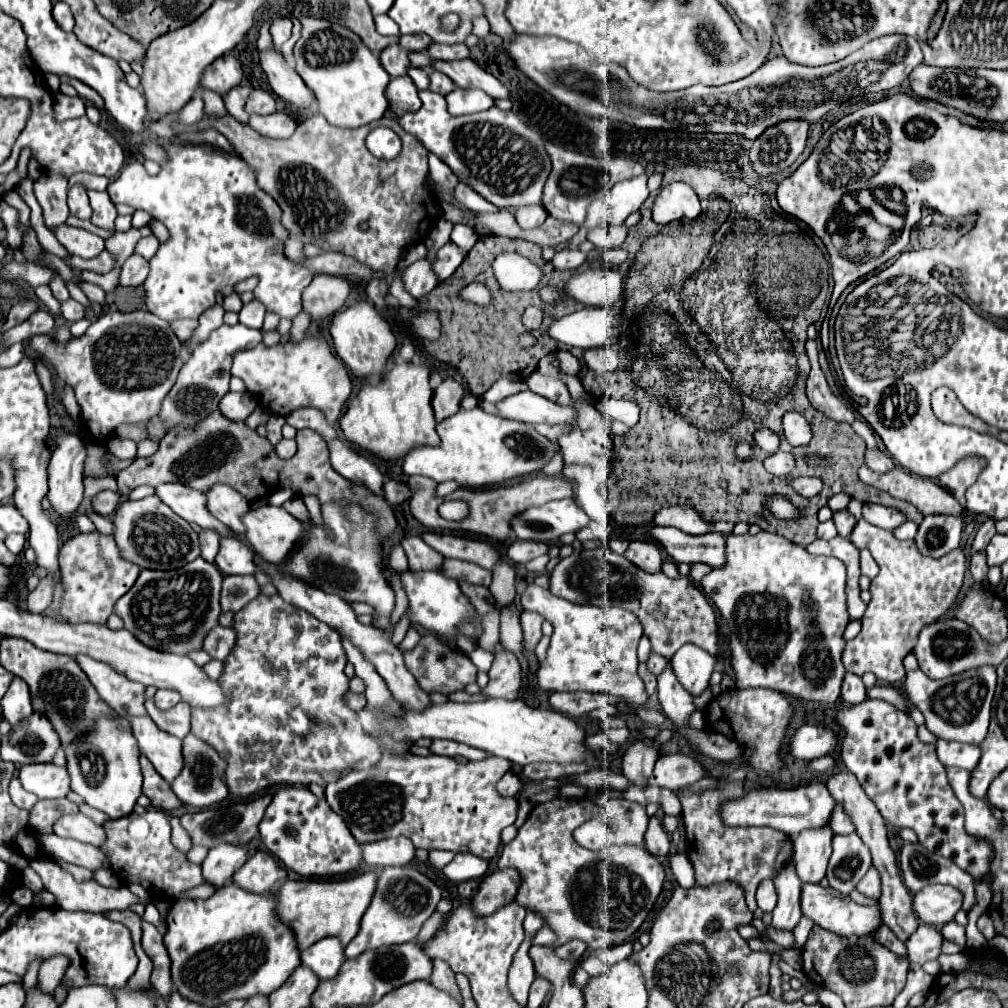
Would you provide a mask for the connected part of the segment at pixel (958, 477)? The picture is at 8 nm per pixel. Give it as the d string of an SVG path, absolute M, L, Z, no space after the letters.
M966 458L962 460L960 464L956 464L952 470L944 472L940 478L938 478L938 484L952 492L952 496L962 504L966 506L966 498L964 498L964 492L968 490L968 486L972 486L978 478L978 472L982 470L984 466L984 460L978 460L978 458Z

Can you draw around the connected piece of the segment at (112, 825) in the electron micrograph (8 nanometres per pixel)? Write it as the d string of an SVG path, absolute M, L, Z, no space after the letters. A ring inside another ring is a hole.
M150 808L146 814L130 814L126 818L118 818L118 820L108 820L104 824L104 832L106 832L106 842L100 846L100 850L106 854L110 868L118 874L118 878L128 880L128 882L136 882L142 884L148 894L152 898L162 898L166 896L166 900L176 900L180 894L204 884L204 876L202 876L202 866L194 864L188 860L188 856L184 852L180 852L170 838L170 820L162 810Z

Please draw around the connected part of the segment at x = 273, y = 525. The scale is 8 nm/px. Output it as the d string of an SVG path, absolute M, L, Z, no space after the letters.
M260 504L242 516L246 526L246 542L254 554L270 566L280 566L288 552L304 538L304 526L284 508Z

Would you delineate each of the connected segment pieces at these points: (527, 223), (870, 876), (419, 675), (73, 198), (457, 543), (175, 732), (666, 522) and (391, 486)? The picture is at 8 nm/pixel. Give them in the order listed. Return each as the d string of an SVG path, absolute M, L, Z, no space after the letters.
M520 206L514 210L520 228L538 228L546 220L548 212L542 206Z
M876 868L868 870L866 878L862 878L862 880L858 882L856 890L858 890L860 894L868 896L868 898L876 898L876 900L878 900L878 896L880 896L880 876L878 876Z
M432 634L422 636L420 644L412 650L404 654L404 662L410 670L410 674L418 680L420 688L426 692L442 692L442 694L450 694L456 690L462 690L466 684L476 680L476 666L456 648L440 642L438 638L432 638Z
M74 186L68 190L68 206L70 206L72 216L76 216L80 220L90 220L92 208L88 204L88 196L86 196L84 186Z
M426 532L422 534L422 540L434 550L438 550L444 558L472 562L486 570L494 570L494 566L500 562L498 552L490 544L480 542L480 540L460 538L452 534L438 534L438 532Z
M146 700L146 710L160 730L164 730L176 738L184 738L190 732L190 712L192 710L186 702L180 702L180 704L176 704L176 708L162 712L154 706L152 700Z
M668 506L654 514L656 526L674 526L686 534L706 534L706 532L722 532L730 534L734 524L732 522L706 522L694 508L688 506Z
M386 480L386 482L384 482L384 498L386 498L392 506L396 506L396 504L400 504L400 502L404 502L404 500L408 498L408 488L402 486L402 484L396 482L396 480Z

